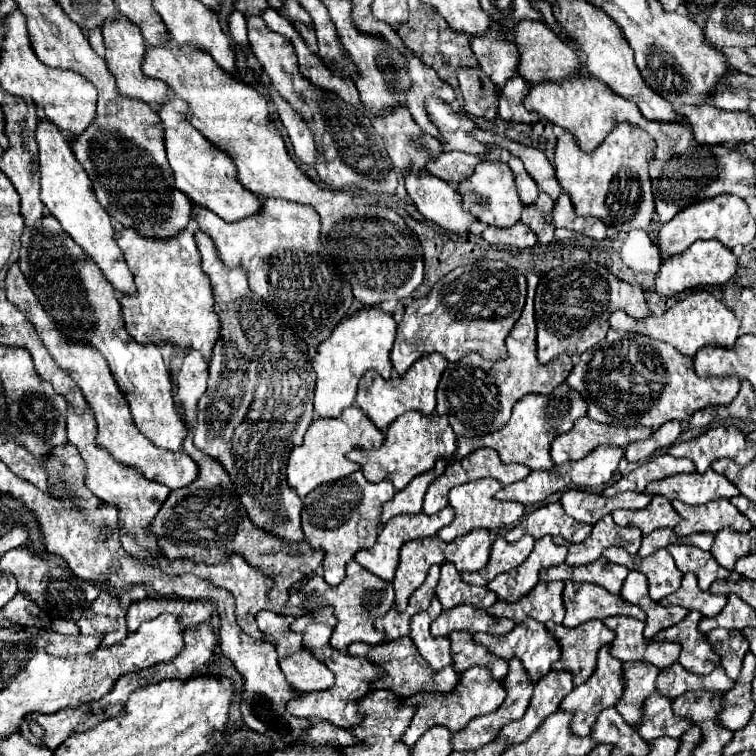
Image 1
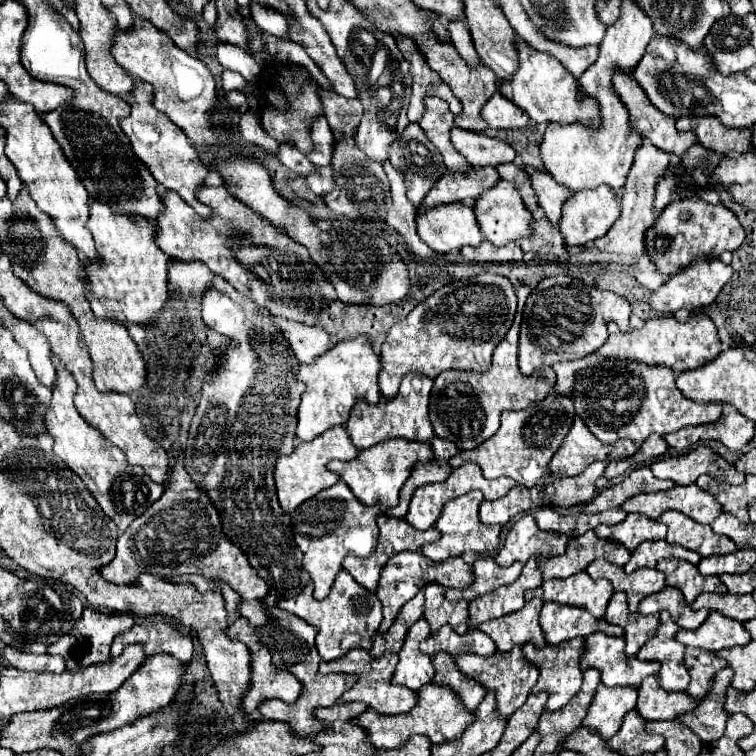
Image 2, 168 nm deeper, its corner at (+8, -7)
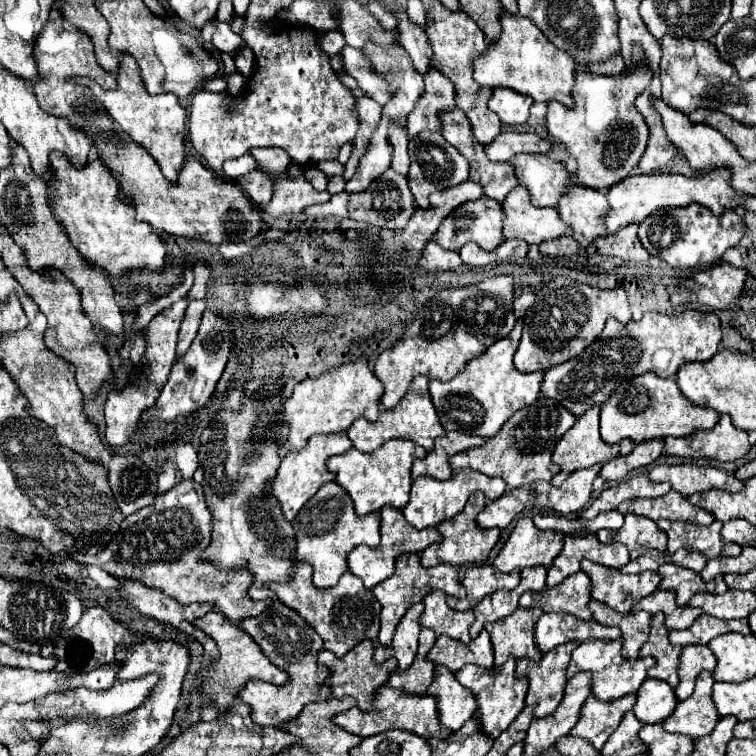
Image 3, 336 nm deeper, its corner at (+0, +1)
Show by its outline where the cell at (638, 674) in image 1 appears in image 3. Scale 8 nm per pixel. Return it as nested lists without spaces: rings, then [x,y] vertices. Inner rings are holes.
[[[635,693],[619,697],[619,701],[599,701],[599,697],[591,695],[583,705],[581,717],[571,729],[571,735],[589,739],[595,749],[601,749],[631,705],[635,705]]]

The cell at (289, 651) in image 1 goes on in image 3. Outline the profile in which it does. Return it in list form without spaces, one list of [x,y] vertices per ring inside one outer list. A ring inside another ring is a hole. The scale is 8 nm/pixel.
[[[211,611],[205,617],[197,619],[195,625],[199,625],[199,629],[203,629],[205,633],[211,633],[211,637],[219,649],[219,659],[215,663],[211,663],[205,671],[201,671],[201,677],[205,677],[205,693],[215,695],[215,705],[219,707],[219,711],[227,711],[233,705],[233,701],[239,697],[239,689],[243,685],[247,685],[247,681],[251,681],[251,679],[267,681],[273,685],[285,685],[289,681],[287,673],[283,669],[279,671],[277,665],[267,661],[267,657],[263,655],[259,645],[255,645],[255,641],[251,641],[251,637],[247,637],[247,633],[243,633],[243,629],[239,629],[239,623],[223,621],[221,613]]]

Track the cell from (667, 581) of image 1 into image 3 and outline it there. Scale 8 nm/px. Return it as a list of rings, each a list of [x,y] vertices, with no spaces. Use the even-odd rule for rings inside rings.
[[[587,559],[581,561],[581,569],[593,581],[593,599],[617,609],[619,613],[629,613],[633,605],[653,593],[661,581],[655,571],[623,575],[619,569],[607,569],[605,565],[595,565]]]

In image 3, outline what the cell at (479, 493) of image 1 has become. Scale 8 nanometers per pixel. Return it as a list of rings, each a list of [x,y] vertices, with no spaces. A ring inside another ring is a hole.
[[[473,493],[467,499],[467,505],[463,509],[463,513],[457,513],[455,517],[451,517],[451,521],[443,521],[443,525],[439,525],[439,533],[443,535],[441,543],[429,545],[423,553],[421,553],[421,563],[423,567],[433,567],[439,563],[451,563],[451,565],[469,565],[469,563],[485,563],[491,549],[497,545],[499,537],[501,537],[501,529],[479,529],[477,525],[477,515],[483,511],[485,507],[485,497],[483,493]]]

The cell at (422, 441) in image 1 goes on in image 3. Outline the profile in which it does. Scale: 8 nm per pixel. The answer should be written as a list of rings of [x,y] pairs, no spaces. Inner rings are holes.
[[[395,439],[381,445],[375,453],[349,449],[343,455],[333,455],[327,461],[327,469],[337,475],[335,481],[351,495],[357,515],[367,515],[371,511],[379,511],[383,505],[393,505],[397,509],[405,507],[411,489],[411,465],[415,459],[426,455],[425,449],[418,444]]]

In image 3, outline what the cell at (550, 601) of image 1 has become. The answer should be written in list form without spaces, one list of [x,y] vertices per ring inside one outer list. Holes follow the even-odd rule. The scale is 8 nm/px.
[[[517,609],[511,617],[485,625],[495,651],[495,667],[501,667],[509,657],[541,659],[539,649],[535,649],[535,623],[541,615],[539,609]]]

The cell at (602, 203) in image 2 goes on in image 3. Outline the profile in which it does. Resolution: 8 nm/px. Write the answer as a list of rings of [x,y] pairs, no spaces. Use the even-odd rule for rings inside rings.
[[[711,169],[709,173],[701,173],[695,179],[679,173],[629,175],[623,181],[615,183],[611,189],[607,189],[607,199],[609,199],[609,211],[607,217],[603,217],[603,223],[607,225],[607,233],[615,233],[623,225],[639,223],[659,209],[685,207],[689,203],[699,203],[711,209],[715,215],[721,215],[725,209],[737,207],[743,199],[747,199],[747,195],[731,189],[731,169]]]

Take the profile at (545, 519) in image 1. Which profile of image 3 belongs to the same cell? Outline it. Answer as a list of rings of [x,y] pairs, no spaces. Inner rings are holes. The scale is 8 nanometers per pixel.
[[[521,517],[511,531],[509,541],[495,557],[493,565],[499,571],[513,571],[515,567],[531,567],[531,565],[545,565],[549,567],[551,561],[563,549],[565,533],[559,531],[541,531],[535,529],[531,517]]]

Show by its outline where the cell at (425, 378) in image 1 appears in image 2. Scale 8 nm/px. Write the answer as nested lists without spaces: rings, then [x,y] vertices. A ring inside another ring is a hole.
[[[411,373],[411,375],[403,377],[395,399],[391,399],[391,401],[381,399],[377,405],[367,405],[365,401],[357,401],[357,405],[353,407],[351,417],[347,421],[347,433],[351,437],[351,443],[361,451],[361,449],[369,449],[385,439],[393,439],[393,437],[403,437],[409,441],[425,441],[425,443],[431,441],[435,437],[429,415],[427,415],[431,387],[433,387],[433,379]]]

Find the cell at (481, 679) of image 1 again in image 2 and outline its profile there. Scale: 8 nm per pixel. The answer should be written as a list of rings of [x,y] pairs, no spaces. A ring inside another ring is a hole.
[[[429,683],[415,693],[419,693],[417,705],[403,715],[379,715],[375,711],[365,711],[351,723],[365,729],[365,733],[369,735],[371,743],[377,749],[397,749],[411,735],[425,735],[433,745],[459,739],[467,729],[467,725],[471,723],[471,717],[475,717],[473,713],[463,713],[463,705],[459,705],[459,697],[455,697],[451,689],[443,689],[441,685],[435,687],[433,683]]]

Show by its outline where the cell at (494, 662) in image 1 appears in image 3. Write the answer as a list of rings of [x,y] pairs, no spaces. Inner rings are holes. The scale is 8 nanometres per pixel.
[[[435,665],[435,677],[429,689],[429,693],[437,697],[443,727],[457,731],[475,713],[475,695],[471,693],[471,689],[463,689],[463,685],[455,681],[455,673],[451,673],[451,669]]]

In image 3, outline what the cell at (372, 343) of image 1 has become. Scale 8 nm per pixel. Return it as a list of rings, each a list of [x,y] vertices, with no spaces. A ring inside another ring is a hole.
[[[355,359],[343,365],[337,365],[317,379],[305,379],[295,385],[293,393],[285,401],[285,417],[283,421],[289,425],[287,439],[277,437],[281,445],[281,453],[285,451],[299,451],[307,445],[307,441],[317,433],[339,433],[347,431],[349,425],[365,417],[375,421],[379,417],[379,405],[383,397],[383,383],[375,377],[373,369],[369,367],[367,359]]]

